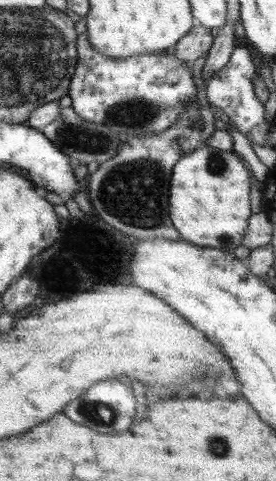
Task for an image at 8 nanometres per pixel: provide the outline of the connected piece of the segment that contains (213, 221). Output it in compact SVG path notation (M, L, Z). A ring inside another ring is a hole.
M205 145L186 157L179 160L174 171L174 181L171 181L171 207L172 221L176 229L180 229L182 237L186 241L200 247L224 250L224 253L232 253L238 245L241 245L243 236L247 231L250 217L250 173L242 165L242 161L232 151L220 151Z

